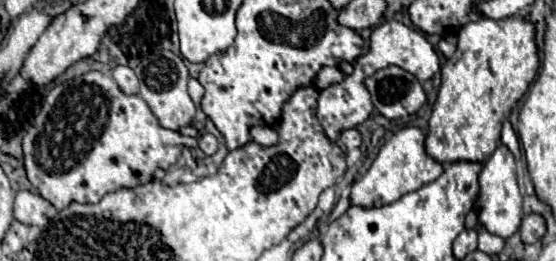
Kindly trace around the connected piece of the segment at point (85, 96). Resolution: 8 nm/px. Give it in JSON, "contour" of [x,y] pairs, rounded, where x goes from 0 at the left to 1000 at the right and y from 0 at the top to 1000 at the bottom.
{"contour":[[[155,276],[140,299],[101,322],[86,352],[72,437],[61,452],[61,475],[50,490],[40,536],[47,674],[72,751],[83,759],[101,805],[115,805],[129,774],[169,782],[180,774],[180,759],[194,736],[263,705],[273,690],[281,644],[302,651],[327,590],[327,567],[354,559],[353,529],[291,490],[252,368],[227,368],[205,299],[183,276]]]}

